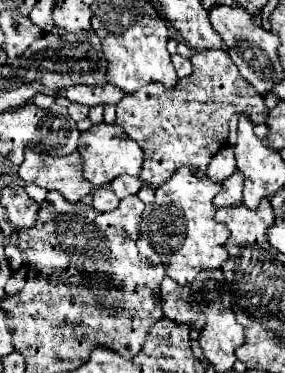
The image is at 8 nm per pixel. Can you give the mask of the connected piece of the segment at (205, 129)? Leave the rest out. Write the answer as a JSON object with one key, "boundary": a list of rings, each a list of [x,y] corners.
{"boundary":[[[203,50],[191,58],[193,74],[181,78],[175,88],[147,84],[117,104],[117,120],[145,152],[141,180],[149,186],[163,186],[177,168],[189,166],[197,178],[203,178],[211,158],[227,144],[229,120],[235,114],[249,116],[255,124],[267,122],[265,98],[241,78],[237,66],[225,50]]]}

